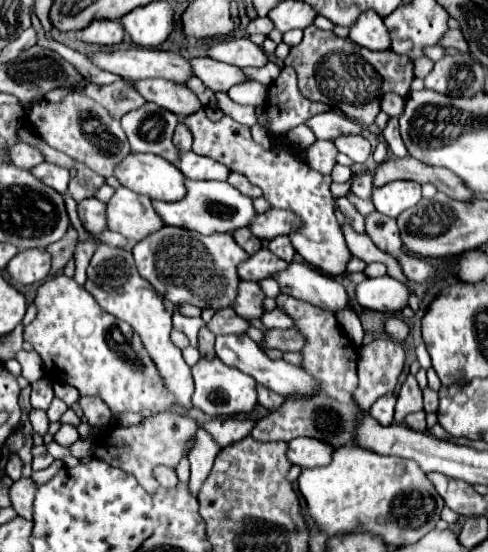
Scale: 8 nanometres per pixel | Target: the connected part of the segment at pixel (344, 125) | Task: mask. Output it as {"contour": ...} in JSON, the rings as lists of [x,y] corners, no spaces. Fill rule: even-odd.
{"contour":[[[336,111],[314,115],[312,119],[308,119],[306,127],[310,127],[318,139],[336,139],[338,135],[344,135],[344,133],[358,135],[362,131],[362,127],[354,119],[348,119]]]}

